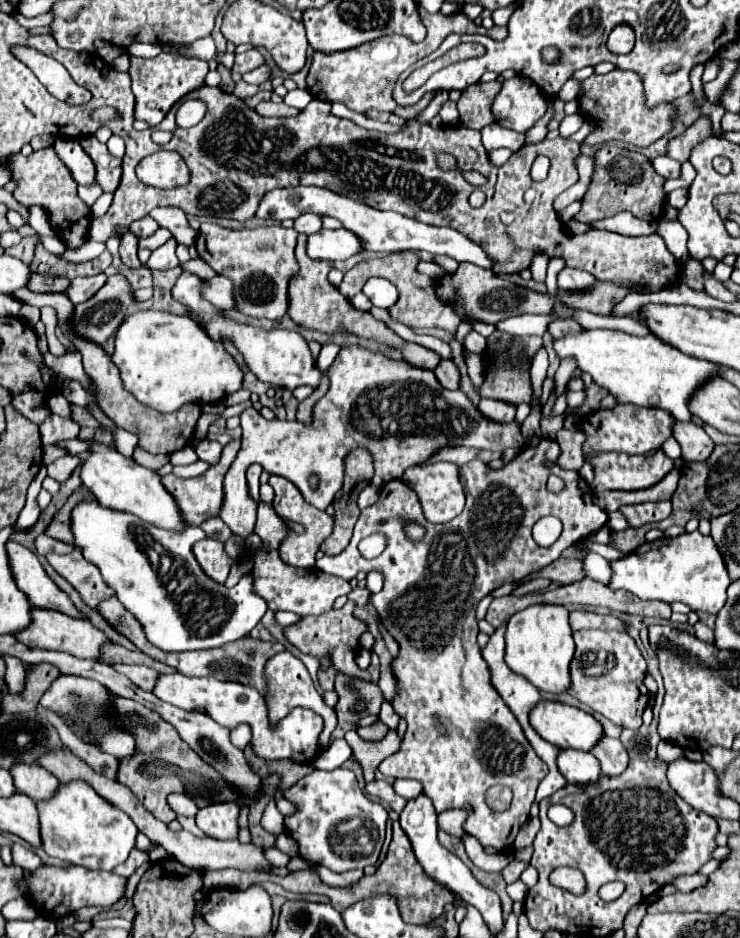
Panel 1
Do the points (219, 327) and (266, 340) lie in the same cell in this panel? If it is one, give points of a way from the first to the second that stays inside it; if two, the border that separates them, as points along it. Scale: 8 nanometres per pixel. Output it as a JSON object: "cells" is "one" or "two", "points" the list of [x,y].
{"cells":"one","points":[[241,337]]}

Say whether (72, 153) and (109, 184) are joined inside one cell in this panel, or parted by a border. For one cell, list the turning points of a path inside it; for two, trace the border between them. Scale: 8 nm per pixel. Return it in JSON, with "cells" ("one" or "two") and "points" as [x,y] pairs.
{"cells":"two","points":[[79,140],[82,149],[84,149],[85,151],[85,154],[88,154],[89,158],[92,158],[93,166],[96,166],[97,184]]}

